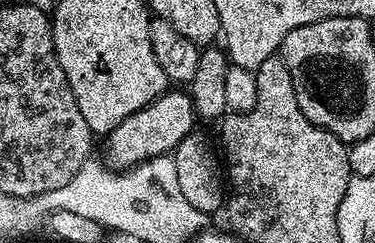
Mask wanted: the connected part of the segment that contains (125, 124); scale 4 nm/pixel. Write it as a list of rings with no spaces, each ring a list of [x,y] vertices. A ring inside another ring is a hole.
[[[175,87],[163,93],[156,101],[150,101],[141,111],[121,119],[112,133],[106,134],[107,157],[110,168],[126,171],[132,165],[138,165],[150,158],[161,157],[178,150],[185,138],[192,136],[191,129],[197,124],[195,108],[191,102],[190,92]]]

